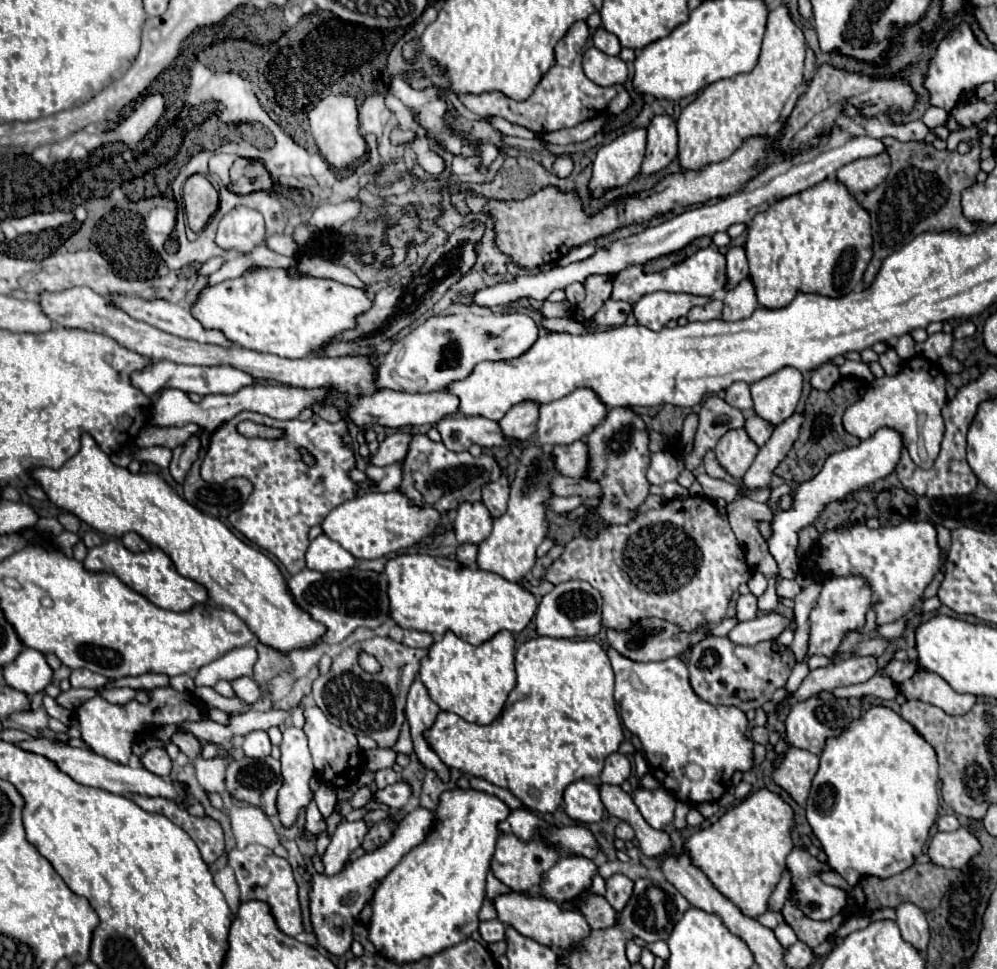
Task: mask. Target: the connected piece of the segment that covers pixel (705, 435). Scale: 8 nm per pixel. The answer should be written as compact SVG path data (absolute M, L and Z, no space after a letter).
M713 395L709 397L701 411L699 411L699 429L695 435L695 449L685 457L685 467L693 471L697 465L701 465L701 459L705 451L713 449L717 445L717 439L729 429L737 429L745 425L745 417L739 409L731 407L725 399Z

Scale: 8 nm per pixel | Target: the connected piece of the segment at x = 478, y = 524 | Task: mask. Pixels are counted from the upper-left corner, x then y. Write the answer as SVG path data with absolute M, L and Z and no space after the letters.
M483 501L461 503L453 517L453 529L459 543L481 543L493 527L493 517Z

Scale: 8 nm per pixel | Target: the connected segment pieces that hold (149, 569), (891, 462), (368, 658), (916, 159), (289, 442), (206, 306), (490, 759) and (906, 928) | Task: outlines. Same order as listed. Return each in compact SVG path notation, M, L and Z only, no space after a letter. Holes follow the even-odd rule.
M107 541L107 543L99 545L99 547L89 549L89 553L87 553L85 561L83 561L83 567L87 571L93 571L93 573L117 575L127 587L131 587L133 591L141 593L151 603L155 603L157 607L163 607L163 609L187 611L189 607L193 607L193 603L207 603L205 587L193 583L191 579L181 577L175 571L171 559L161 549L149 549L145 553L131 553L121 543Z
M881 427L881 429L875 431L875 435L871 435L865 441L861 441L857 447L849 447L849 449L843 449L839 453L833 453L825 461L825 465L823 465L819 475L815 475L811 481L805 481L799 487L795 487L795 491L793 491L793 507L789 511L781 511L779 509L775 513L775 519L771 523L773 537L767 543L771 555L779 563L779 575L783 579L793 579L797 569L799 569L799 563L797 563L797 557L795 557L799 529L811 525L821 515L821 511L825 509L825 505L829 501L837 501L837 499L845 497L847 493L851 493L855 489L861 489L861 487L865 487L869 483L875 483L877 479L883 479L889 473L893 473L895 465L899 463L903 447L905 445L903 445L903 437L901 437L899 431L895 431L891 427Z
M359 653L357 659L359 659L359 665L361 665L363 671L367 671L367 673L379 673L381 671L381 665L379 665L379 661L373 655Z
M883 137L881 141L891 157L891 171L881 185L861 197L861 205L871 213L873 227L873 259L869 261L863 277L865 287L869 287L869 283L875 279L883 259L897 247L907 245L917 235L927 231L925 227L935 227L937 233L957 229L963 235L971 235L981 227L979 223L969 223L961 213L961 191L975 183L979 171L979 145L961 155L949 149L937 151L925 141L903 143L895 137Z
M241 411L237 413L233 419L229 419L227 423L223 423L221 427L217 427L211 437L209 437L209 449L207 455L201 463L201 479L207 483L223 483L231 477L245 477L253 483L253 491L247 497L247 501L241 505L239 515L229 515L229 523L241 533L245 535L249 541L253 541L255 545L271 551L289 573L299 573L301 569L305 569L305 551L309 547L309 529L313 525L319 525L335 507L339 507L345 501L351 501L357 497L357 483L349 477L349 471L355 467L355 451L351 447L347 447L343 443L343 435L347 435L347 421L341 419L337 423L329 423L325 419L321 419L317 413L313 413L311 419L307 421L299 421L299 419L289 419L289 421L279 421L279 419L271 419L267 415L261 413L251 413L251 411ZM249 419L253 423L261 423L267 427L275 427L283 431L283 437L279 439L247 439L243 435L237 433L237 423ZM299 449L305 449L311 453L311 457L315 459L313 465L307 465L301 459Z
M255 269L237 279L205 285L191 305L191 315L205 329L219 329L243 349L301 359L317 353L333 335L353 329L355 317L369 307L367 295L351 285L333 279L291 277L283 269Z
M539 637L525 641L515 653L517 683L507 697L503 713L489 725L477 725L455 713L439 711L435 723L423 731L425 741L447 765L469 775L483 777L499 787L511 789L531 811L553 813L563 799L563 791L577 779L597 781L607 755L615 753L623 741L623 727L613 699L613 669L603 647L593 639L553 639Z
M901 903L895 909L895 913L897 913L897 925L901 929L903 939L913 943L915 949L919 949L921 953L925 953L929 943L929 927L927 927L925 913L913 903Z

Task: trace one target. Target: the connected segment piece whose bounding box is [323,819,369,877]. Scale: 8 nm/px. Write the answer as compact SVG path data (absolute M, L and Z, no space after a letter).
M363 819L359 821L341 821L331 837L331 843L323 855L323 865L325 865L325 875L333 877L343 869L343 863L347 857L361 845L361 839L367 835L369 827Z

